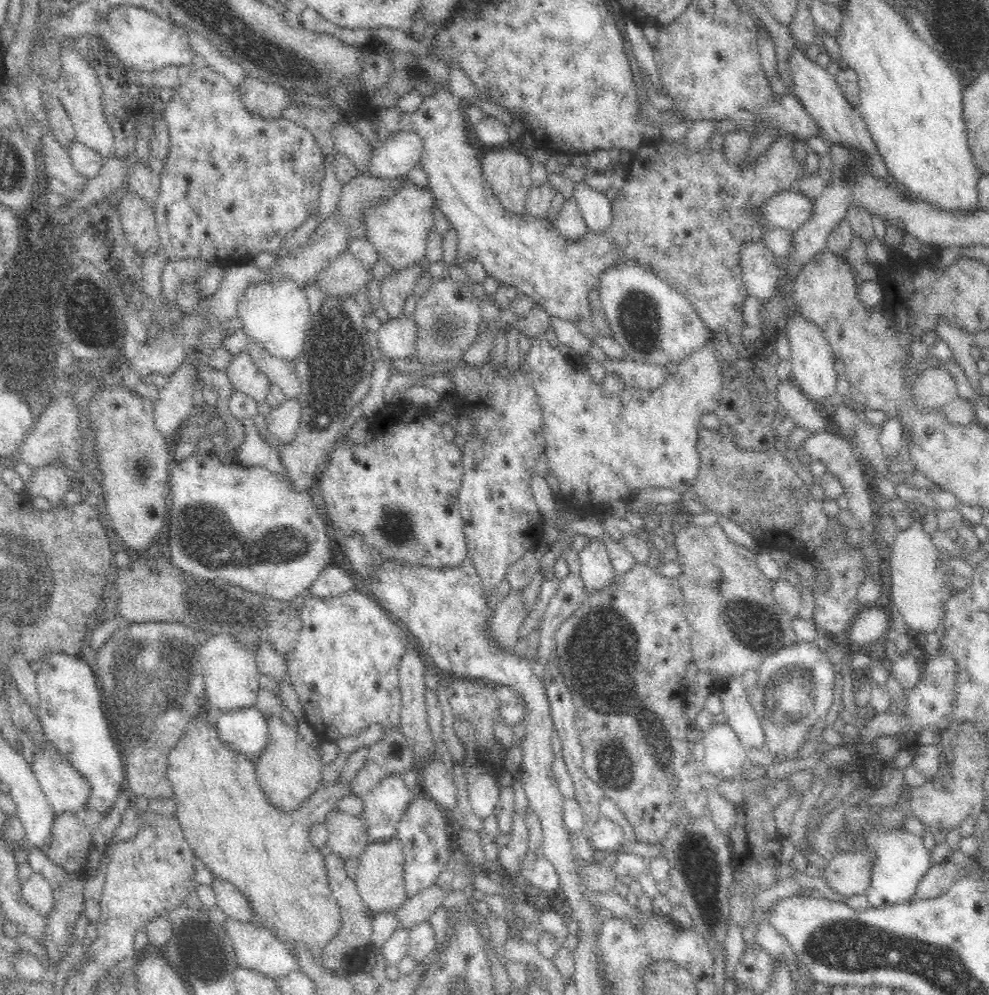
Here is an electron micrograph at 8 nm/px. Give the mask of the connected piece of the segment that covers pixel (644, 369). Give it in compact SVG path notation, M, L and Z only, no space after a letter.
M606 359L603 362L605 374L617 374L624 381L625 388L654 392L670 376L664 366L636 362L632 359Z

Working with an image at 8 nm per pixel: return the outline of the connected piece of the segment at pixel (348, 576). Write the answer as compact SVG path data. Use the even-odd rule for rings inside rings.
M330 564L318 578L308 586L306 592L310 597L332 598L346 594L350 590L357 590L359 584L354 574L344 571L338 566Z

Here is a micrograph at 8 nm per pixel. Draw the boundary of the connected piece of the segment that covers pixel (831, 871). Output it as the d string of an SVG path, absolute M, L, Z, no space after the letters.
M838 853L827 862L822 879L842 897L865 895L870 883L872 861L864 853Z

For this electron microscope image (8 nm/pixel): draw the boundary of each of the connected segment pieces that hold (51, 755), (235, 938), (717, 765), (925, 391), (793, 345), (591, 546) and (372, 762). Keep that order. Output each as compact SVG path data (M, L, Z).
M46 740L34 747L30 766L50 808L55 814L62 814L67 810L84 809L84 804L88 802L90 783Z
M230 918L226 919L226 922L222 925L226 936L232 942L234 953L236 953L237 960L235 965L259 972L273 979L278 978L278 976L286 976L288 972L298 969L297 962L289 952L289 948L268 930L260 928L252 922Z
M716 720L703 734L704 766L717 780L731 780L743 768L747 753L730 725Z
M942 367L924 370L913 384L916 401L926 409L943 409L960 398L954 375Z
M797 311L797 314L784 325L782 330L778 331L786 336L790 347L790 364L792 380L800 391L810 401L816 401L822 404L837 392L836 373L834 373L834 353L829 342L824 336L823 330L811 320L808 320Z
M594 538L579 553L580 576L588 594L604 588L615 578L604 542Z
M399 725L384 733L368 749L366 761L350 782L349 794L361 799L386 776L413 770L413 752Z

